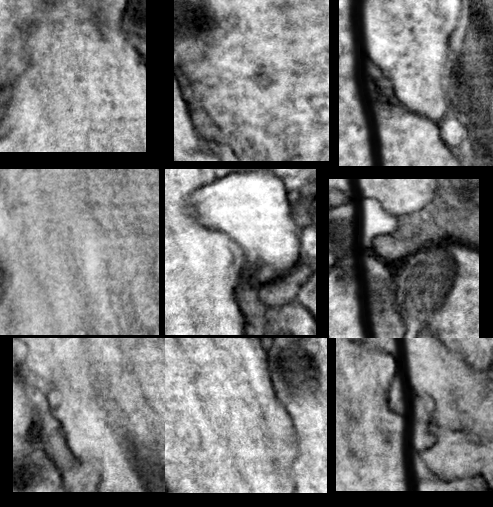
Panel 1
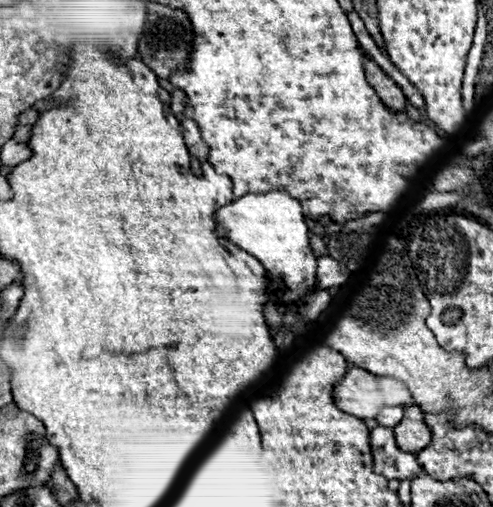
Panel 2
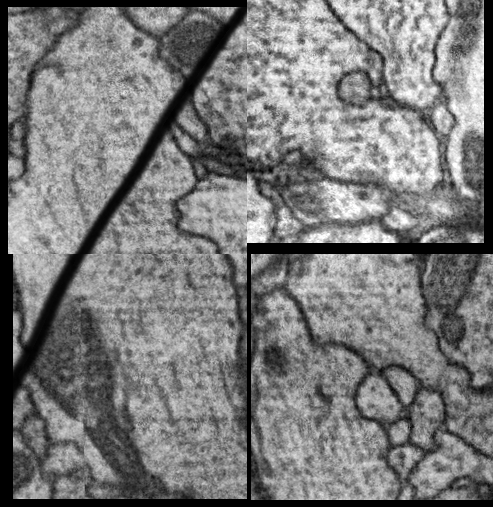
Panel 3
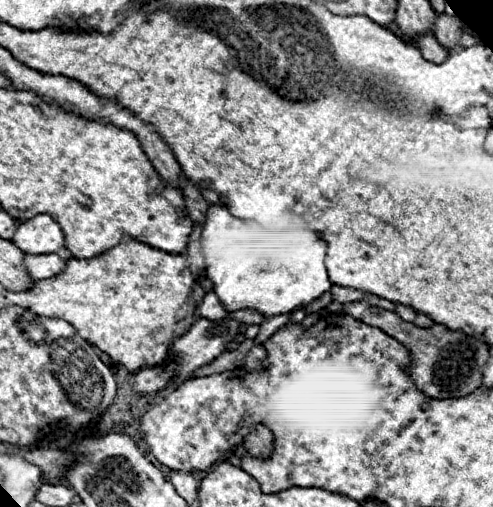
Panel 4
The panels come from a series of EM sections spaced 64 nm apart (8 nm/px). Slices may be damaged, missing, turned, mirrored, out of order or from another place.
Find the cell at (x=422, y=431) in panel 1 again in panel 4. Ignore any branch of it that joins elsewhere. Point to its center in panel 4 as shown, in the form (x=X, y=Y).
(x=2, y=258)

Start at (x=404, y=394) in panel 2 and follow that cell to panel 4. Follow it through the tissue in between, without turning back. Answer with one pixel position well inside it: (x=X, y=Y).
(x=41, y=267)

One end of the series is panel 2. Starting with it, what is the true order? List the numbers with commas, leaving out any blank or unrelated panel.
2, 1, 3, 4

